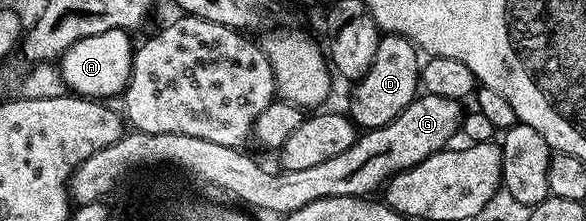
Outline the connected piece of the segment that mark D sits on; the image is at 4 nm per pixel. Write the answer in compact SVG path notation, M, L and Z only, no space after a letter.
M382 35L379 50L375 50L375 62L371 62L371 70L367 70L363 79L352 85L353 97L347 107L349 119L361 130L387 126L387 122L394 120L412 100L417 99L422 63L418 45L410 42L406 36Z

